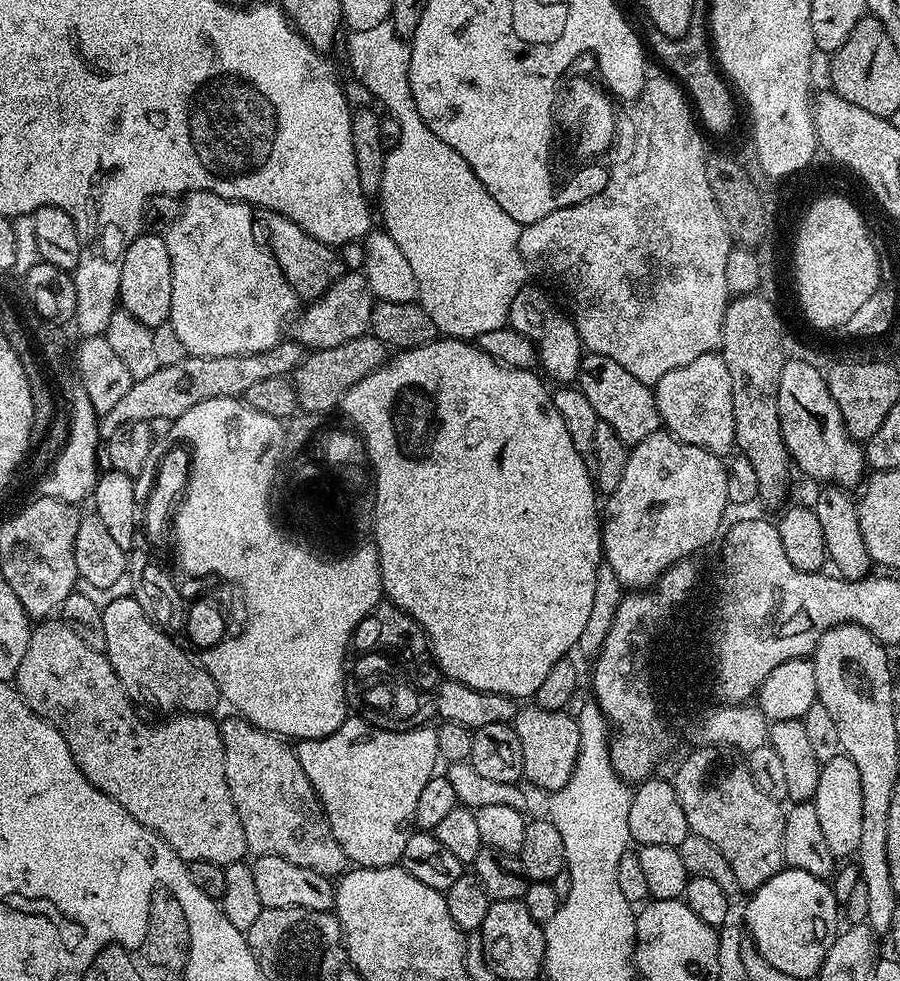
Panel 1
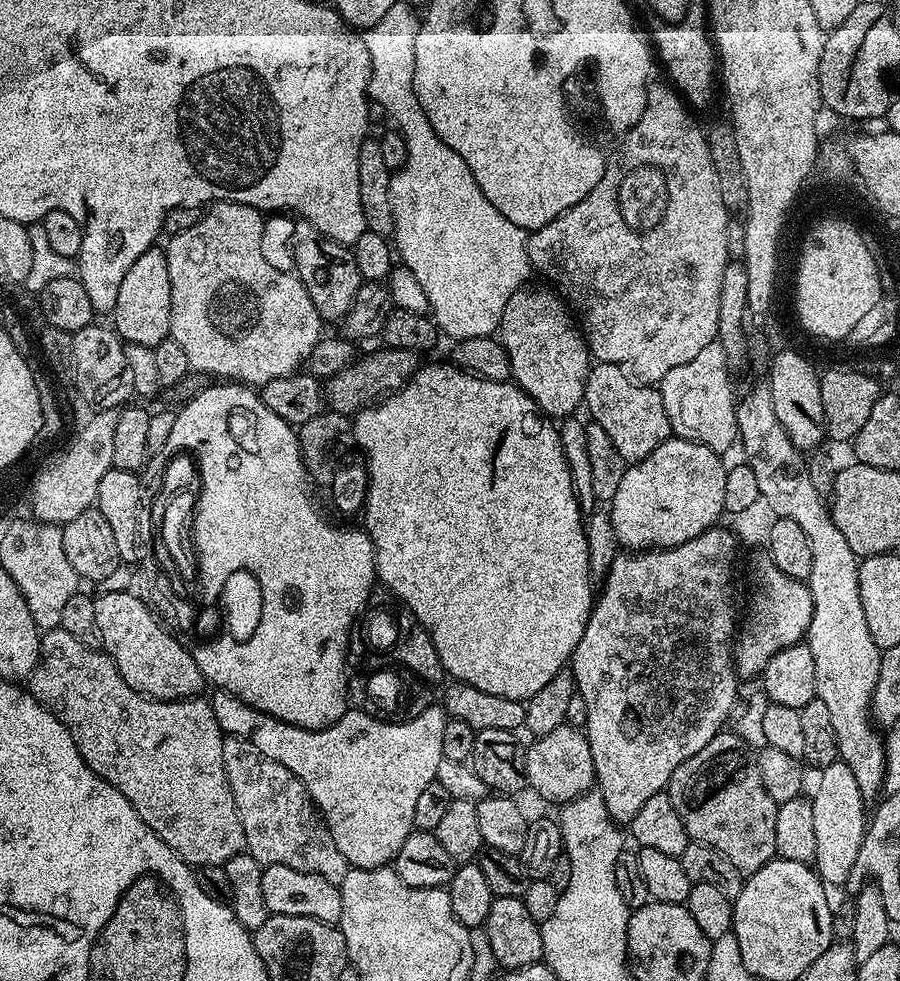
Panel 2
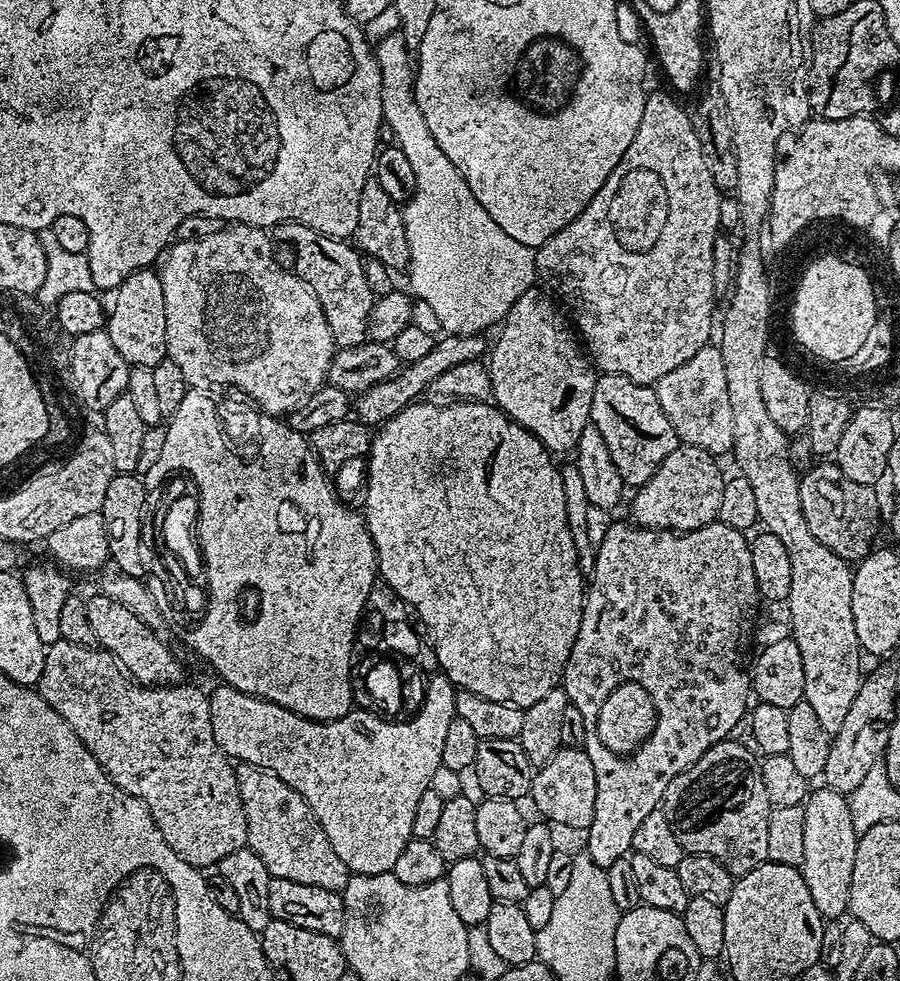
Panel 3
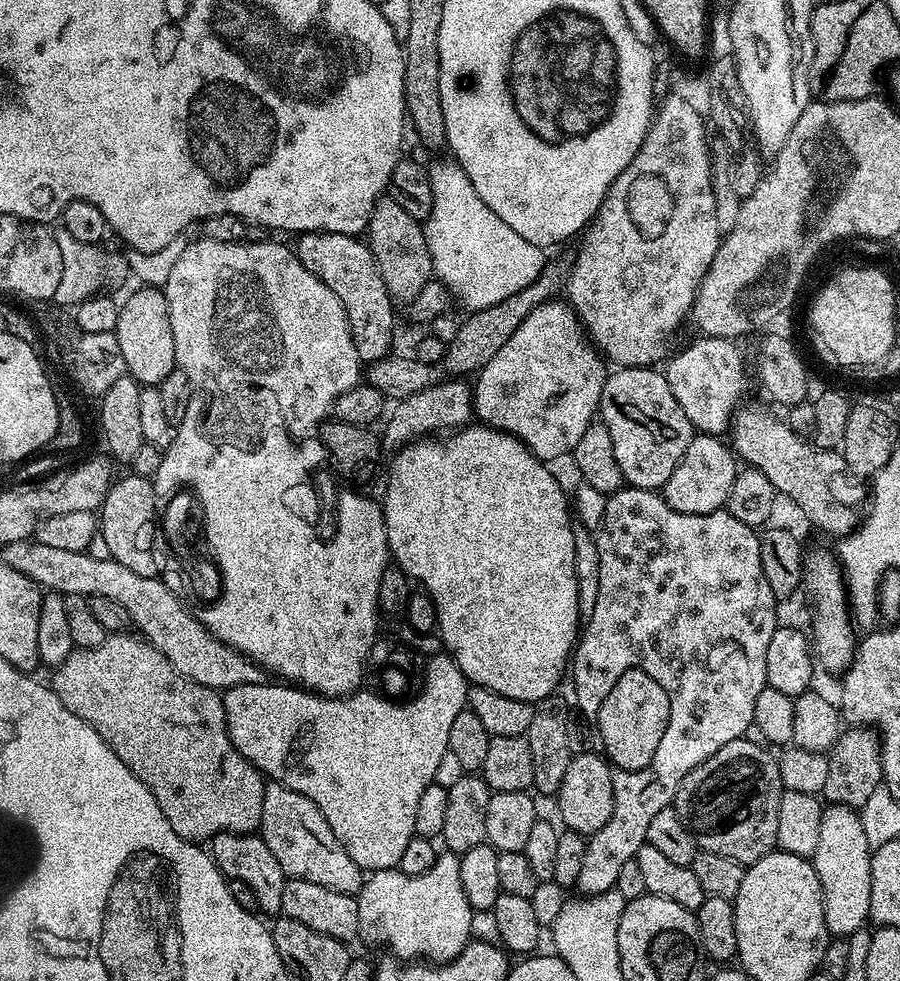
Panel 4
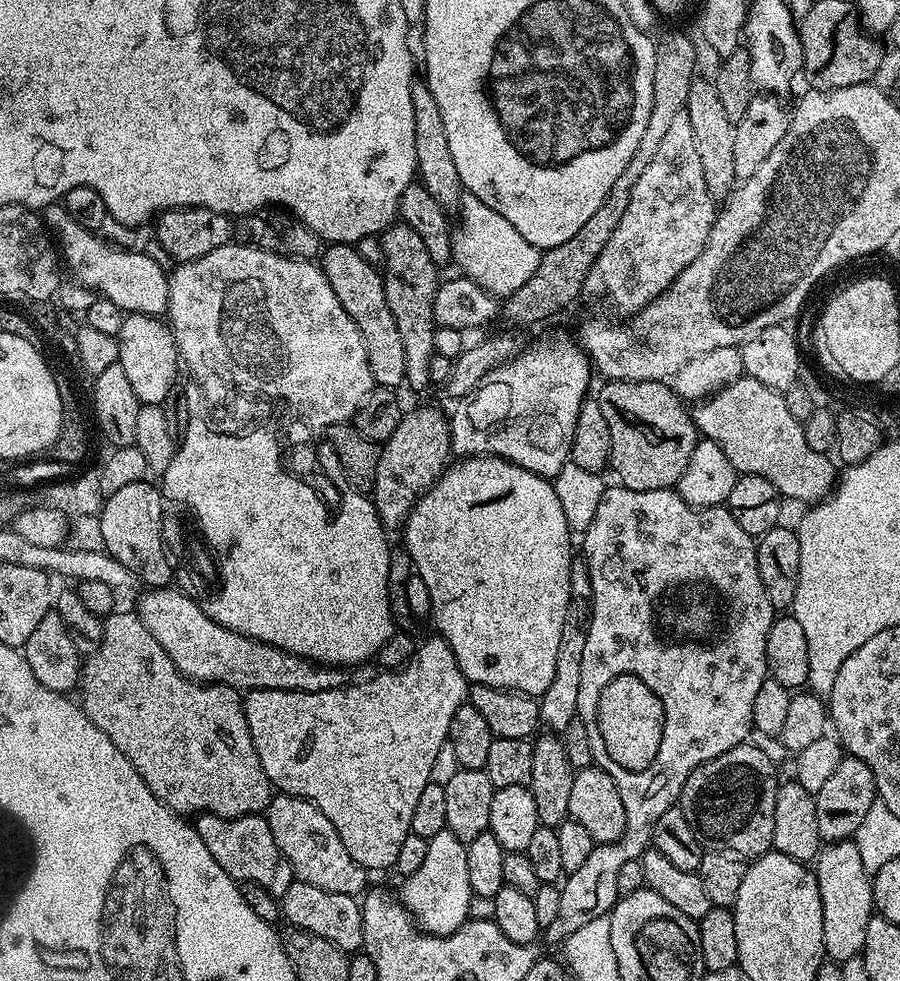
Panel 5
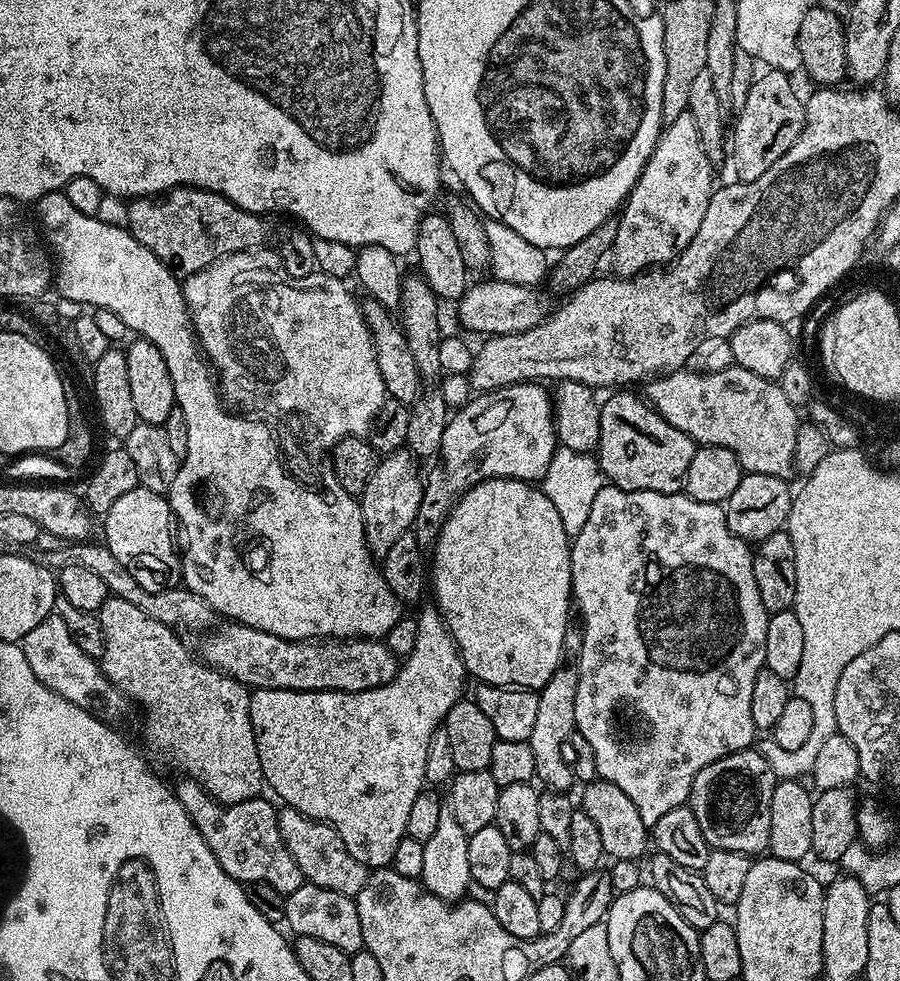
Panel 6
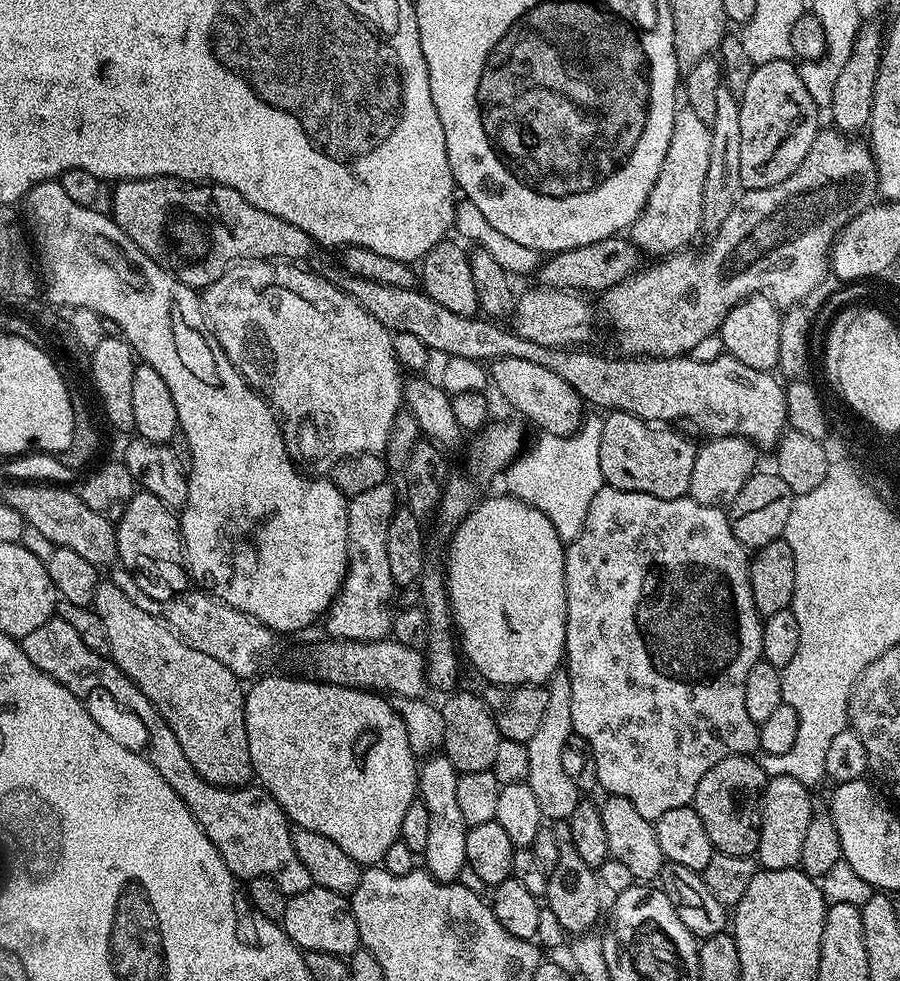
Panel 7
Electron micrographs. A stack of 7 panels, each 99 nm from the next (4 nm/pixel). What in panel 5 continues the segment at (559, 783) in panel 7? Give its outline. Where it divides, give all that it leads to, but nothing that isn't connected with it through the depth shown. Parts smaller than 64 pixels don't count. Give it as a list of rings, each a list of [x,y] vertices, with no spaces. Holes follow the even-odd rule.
[[[576,558],[570,570],[570,602],[566,622],[562,626],[562,642],[558,646],[558,662],[554,666],[554,679],[538,698],[540,701],[540,722],[545,729],[562,734],[570,722],[578,716],[578,689],[582,686],[582,650],[586,647],[586,634],[590,634],[592,617],[592,587],[587,563]]]

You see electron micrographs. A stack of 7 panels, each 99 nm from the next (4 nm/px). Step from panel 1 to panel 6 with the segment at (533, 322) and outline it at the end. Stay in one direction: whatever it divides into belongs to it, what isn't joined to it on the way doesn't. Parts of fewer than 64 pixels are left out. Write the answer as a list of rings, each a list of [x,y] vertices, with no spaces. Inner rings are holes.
[[[525,382],[511,384],[505,388],[498,388],[495,392],[476,394],[469,399],[467,404],[455,409],[449,415],[446,434],[442,434],[440,459],[427,473],[424,480],[424,493],[422,503],[418,505],[416,521],[412,523],[412,531],[418,538],[418,546],[425,550],[431,549],[435,544],[442,526],[452,507],[466,495],[475,484],[483,480],[526,480],[529,482],[543,481],[546,470],[554,458],[558,447],[556,438],[556,417],[554,415],[554,400],[543,383]]]

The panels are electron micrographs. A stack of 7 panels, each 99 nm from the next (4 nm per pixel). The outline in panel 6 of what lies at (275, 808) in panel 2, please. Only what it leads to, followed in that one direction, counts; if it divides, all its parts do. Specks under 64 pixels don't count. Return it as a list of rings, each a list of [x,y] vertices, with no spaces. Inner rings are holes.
[[[284,806],[278,812],[278,826],[284,839],[284,845],[290,850],[294,862],[298,862],[298,870],[302,870],[305,881],[314,886],[322,886],[326,890],[338,890],[338,894],[356,897],[366,886],[370,875],[350,850],[346,850],[346,842],[338,838],[338,834],[328,824],[320,820],[311,820],[306,814]]]

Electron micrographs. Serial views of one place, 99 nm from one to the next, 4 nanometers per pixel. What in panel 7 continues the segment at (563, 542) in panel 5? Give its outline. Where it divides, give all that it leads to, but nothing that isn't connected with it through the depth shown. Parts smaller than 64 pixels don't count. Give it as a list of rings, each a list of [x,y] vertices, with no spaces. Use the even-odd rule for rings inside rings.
[[[511,494],[492,496],[489,500],[481,499],[469,512],[455,532],[450,537],[446,548],[446,581],[448,584],[448,601],[452,605],[452,623],[458,633],[458,644],[462,649],[462,656],[468,660],[488,679],[492,686],[519,686],[522,684],[543,685],[557,675],[559,666],[565,659],[564,643],[566,642],[566,578],[564,577],[565,541],[561,540],[558,530],[554,530],[554,522],[542,514],[534,506],[522,502]]]

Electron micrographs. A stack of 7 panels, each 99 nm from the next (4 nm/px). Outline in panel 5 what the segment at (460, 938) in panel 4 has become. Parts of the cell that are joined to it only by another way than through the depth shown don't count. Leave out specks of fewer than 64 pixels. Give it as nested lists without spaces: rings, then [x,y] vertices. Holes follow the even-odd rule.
[[[446,827],[428,840],[426,858],[414,874],[403,877],[404,884],[398,891],[398,899],[405,910],[414,917],[418,927],[431,936],[454,934],[468,919],[470,898],[470,870],[466,866],[466,844]]]

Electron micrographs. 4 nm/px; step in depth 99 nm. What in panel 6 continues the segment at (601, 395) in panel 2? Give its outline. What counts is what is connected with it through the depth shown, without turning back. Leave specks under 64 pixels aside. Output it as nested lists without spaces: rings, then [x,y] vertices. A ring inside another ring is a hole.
[[[616,390],[611,393],[612,397],[607,401],[606,399],[600,406],[600,447],[598,449],[598,459],[600,461],[600,468],[604,471],[605,481],[613,488],[621,488],[622,490],[654,490],[655,492],[678,492],[683,489],[684,479],[686,478],[686,470],[690,470],[690,458],[694,458],[696,449],[698,447],[696,441],[692,440],[686,434],[682,434],[682,430],[678,430],[674,426],[670,426],[670,422],[666,422],[666,418],[659,416],[652,405],[648,403],[643,395],[637,394],[632,390]]]

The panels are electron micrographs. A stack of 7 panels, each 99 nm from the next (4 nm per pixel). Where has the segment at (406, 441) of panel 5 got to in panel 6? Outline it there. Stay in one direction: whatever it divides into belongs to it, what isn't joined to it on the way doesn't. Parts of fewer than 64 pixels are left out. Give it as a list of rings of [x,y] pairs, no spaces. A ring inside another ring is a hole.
[[[407,450],[389,452],[377,463],[370,482],[366,482],[366,490],[358,497],[360,513],[364,523],[364,537],[373,557],[382,558],[389,552],[390,546],[402,534],[412,531],[412,523],[416,521],[418,505],[422,503],[424,480],[421,465],[415,456]]]

